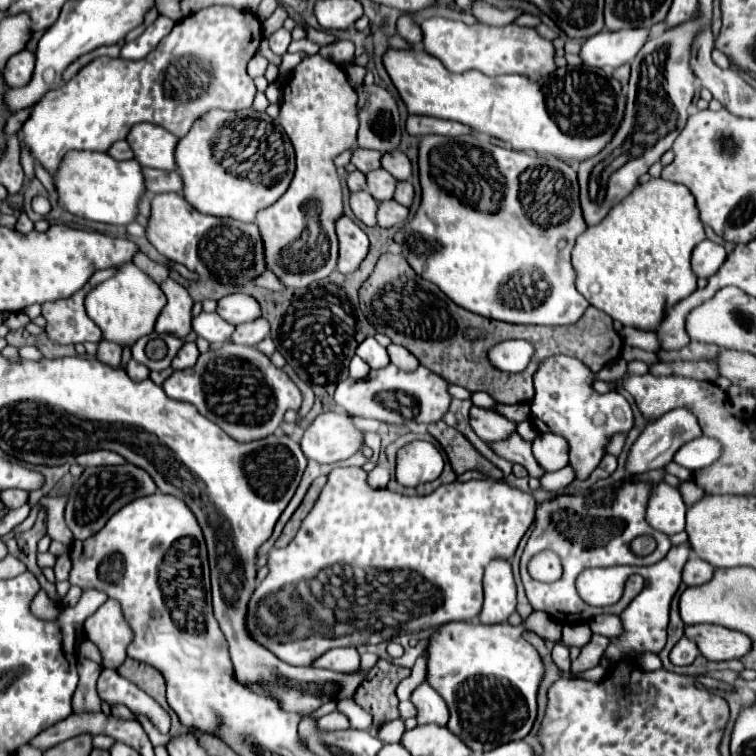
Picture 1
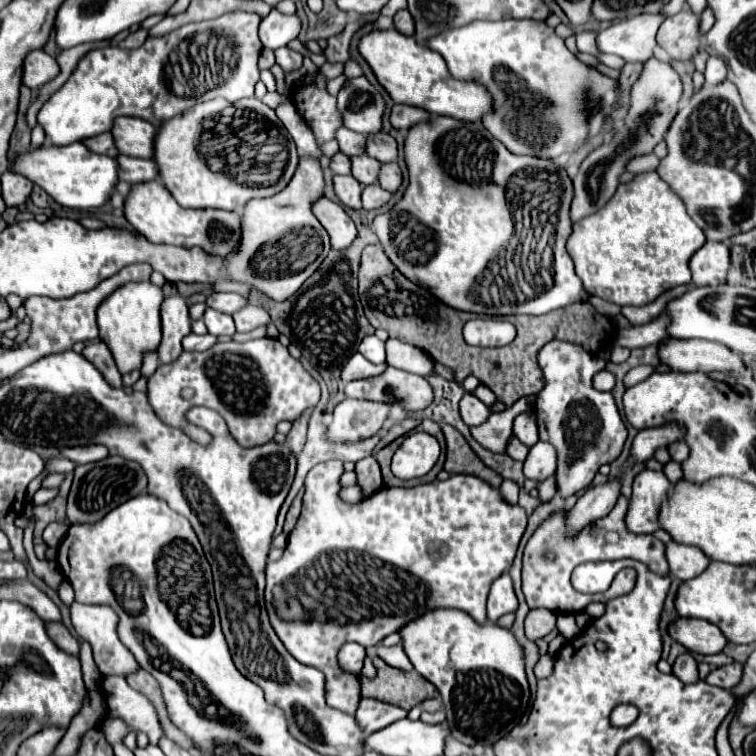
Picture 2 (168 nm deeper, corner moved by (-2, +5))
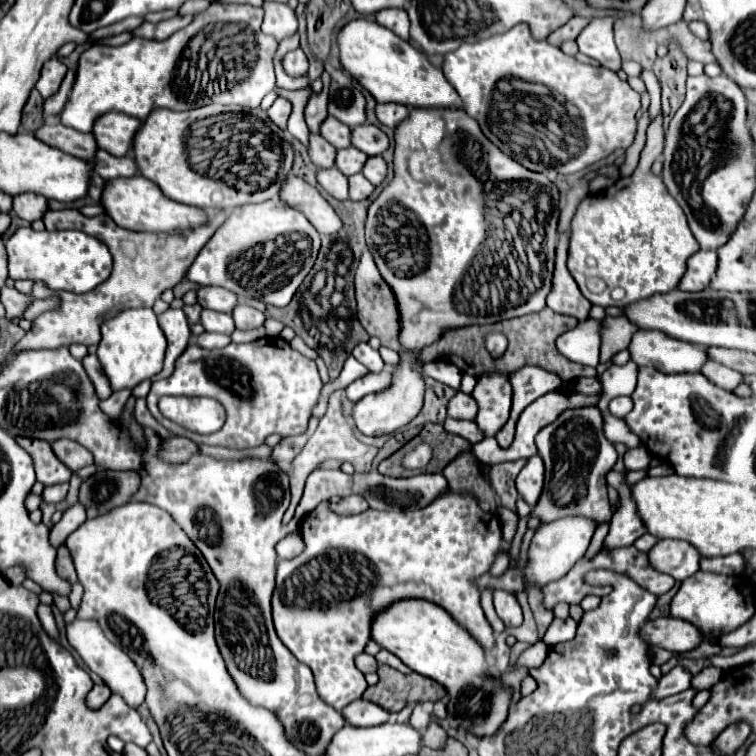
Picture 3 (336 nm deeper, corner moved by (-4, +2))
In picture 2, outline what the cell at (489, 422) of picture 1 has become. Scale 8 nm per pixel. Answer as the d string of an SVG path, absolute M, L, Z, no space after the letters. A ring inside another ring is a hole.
M465 394L461 398L459 412L461 412L461 418L467 426L479 426L489 418L489 408L479 398L475 398L471 394Z

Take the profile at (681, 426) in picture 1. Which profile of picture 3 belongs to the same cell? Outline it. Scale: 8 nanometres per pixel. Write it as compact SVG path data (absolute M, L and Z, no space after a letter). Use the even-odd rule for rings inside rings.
M565 517L565 519L557 519L553 523L543 523L537 529L533 543L529 547L527 569L517 569L517 571L507 569L505 575L499 579L493 579L487 573L485 577L479 579L479 587L481 589L493 587L493 589L505 589L505 591L517 593L523 587L527 587L527 583L535 583L537 587L541 587L541 585L545 585L545 581L555 581L557 577L563 577L573 567L573 563L577 563L577 557L585 555L595 529L597 529L597 521L593 521L589 517Z

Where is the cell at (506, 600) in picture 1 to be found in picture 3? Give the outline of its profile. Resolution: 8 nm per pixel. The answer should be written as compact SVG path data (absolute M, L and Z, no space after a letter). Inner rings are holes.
M497 589L493 593L493 603L495 603L497 615L503 619L503 623L507 627L519 627L523 623L521 605L519 605L519 601L517 601L517 597L513 593Z

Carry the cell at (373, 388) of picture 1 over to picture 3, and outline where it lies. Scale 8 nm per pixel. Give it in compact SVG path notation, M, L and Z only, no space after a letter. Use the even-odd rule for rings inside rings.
M385 369L385 371L381 371L381 373L369 373L369 375L353 381L353 383L345 389L345 393L347 393L347 397L355 403L355 401L359 401L361 397L365 397L365 395L369 395L369 393L385 391L387 387L391 387L391 383L393 383L393 375L391 375L391 371Z

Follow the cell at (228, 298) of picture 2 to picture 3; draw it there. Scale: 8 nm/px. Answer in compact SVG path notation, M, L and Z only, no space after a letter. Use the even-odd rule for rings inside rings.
M201 287L197 291L197 301L203 309L231 313L239 303L239 297L233 291L227 291L223 287Z

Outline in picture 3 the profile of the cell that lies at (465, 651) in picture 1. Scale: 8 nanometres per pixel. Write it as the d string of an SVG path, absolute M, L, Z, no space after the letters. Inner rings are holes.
M421 599L391 605L373 621L373 639L397 655L409 669L441 683L449 695L449 715L455 717L465 731L477 737L491 737L507 721L513 689L491 675L487 651L439 605Z

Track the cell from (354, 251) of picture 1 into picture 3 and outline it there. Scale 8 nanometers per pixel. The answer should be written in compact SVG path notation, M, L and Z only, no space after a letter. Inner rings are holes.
M289 175L283 189L281 199L287 201L293 209L299 209L305 213L305 217L311 221L311 225L323 233L323 235L337 235L343 227L341 217L335 213L335 209L321 197L321 193L309 185L307 181Z

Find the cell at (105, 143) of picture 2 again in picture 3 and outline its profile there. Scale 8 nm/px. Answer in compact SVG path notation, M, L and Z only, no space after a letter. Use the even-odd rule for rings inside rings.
M61 123L57 125L41 125L35 133L37 139L55 145L57 149L63 149L69 155L87 159L87 161L95 161L97 155L97 141L93 137L93 133L81 133L69 127L63 127Z

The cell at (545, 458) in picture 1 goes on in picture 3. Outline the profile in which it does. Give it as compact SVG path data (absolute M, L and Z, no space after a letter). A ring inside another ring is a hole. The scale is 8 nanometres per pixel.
M533 455L517 477L517 491L529 505L537 505L543 491L543 479L545 479L543 459L539 455Z

